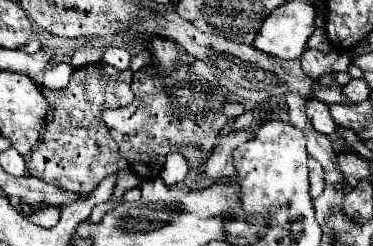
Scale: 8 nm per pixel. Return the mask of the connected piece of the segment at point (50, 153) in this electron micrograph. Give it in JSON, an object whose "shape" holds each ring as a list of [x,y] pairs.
{"shape":[[[94,63],[76,69],[64,89],[52,91],[42,87],[42,93],[50,103],[50,111],[46,115],[40,143],[30,153],[28,173],[70,193],[92,193],[98,183],[110,173],[128,169],[128,163],[116,149],[116,143],[112,137],[108,137],[108,129],[102,121],[102,111],[132,103],[134,95],[130,81],[130,67],[122,71],[106,63]]]}

